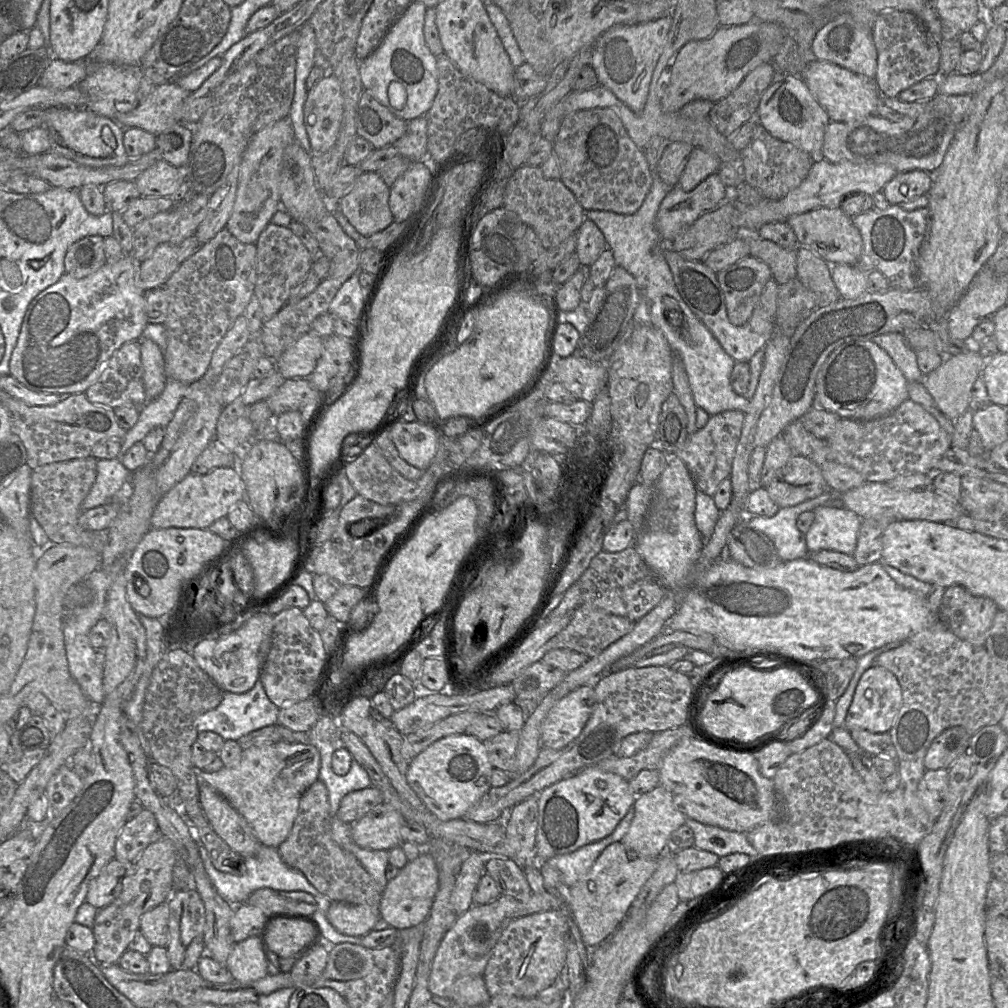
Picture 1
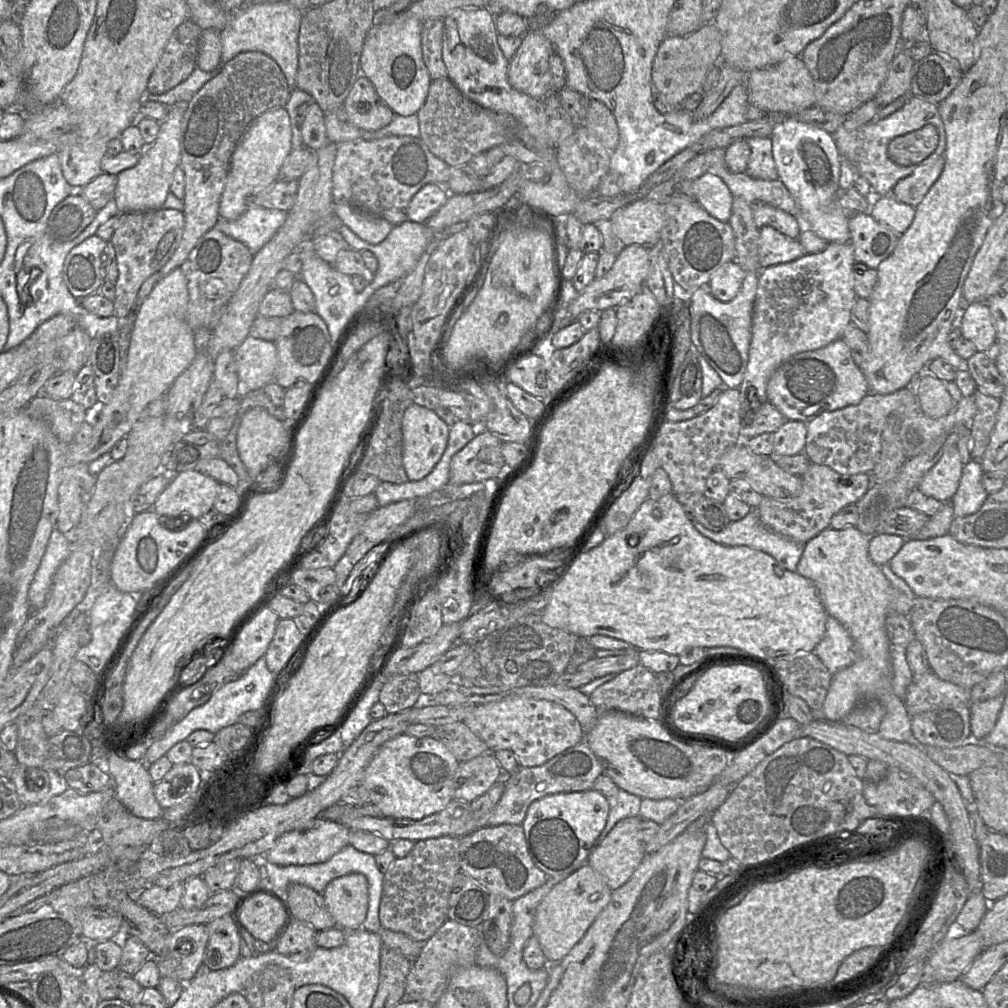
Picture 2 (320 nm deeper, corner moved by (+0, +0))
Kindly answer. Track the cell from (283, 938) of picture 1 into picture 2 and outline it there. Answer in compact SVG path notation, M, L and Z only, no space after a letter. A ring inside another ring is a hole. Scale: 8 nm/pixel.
M266 893L240 895L233 907L234 916L253 938L270 943L277 939L285 911L281 903Z

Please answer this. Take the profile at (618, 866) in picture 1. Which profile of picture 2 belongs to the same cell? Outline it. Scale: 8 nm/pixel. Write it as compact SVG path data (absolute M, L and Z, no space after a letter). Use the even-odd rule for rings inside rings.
M584 864L556 884L536 909L533 936L537 938L550 965L561 961L581 940L611 899L612 890L593 868Z

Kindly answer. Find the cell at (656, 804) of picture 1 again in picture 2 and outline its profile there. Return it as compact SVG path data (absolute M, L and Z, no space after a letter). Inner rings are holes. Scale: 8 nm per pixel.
M628 817L616 823L594 847L587 864L613 891L623 886L646 856L644 844L637 838L642 818Z

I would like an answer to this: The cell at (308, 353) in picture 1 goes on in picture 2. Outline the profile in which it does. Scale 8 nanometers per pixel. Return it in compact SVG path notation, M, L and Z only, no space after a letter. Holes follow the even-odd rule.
M248 335L234 350L238 378L252 390L274 380L278 364L276 345Z

